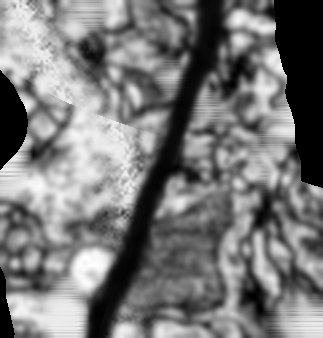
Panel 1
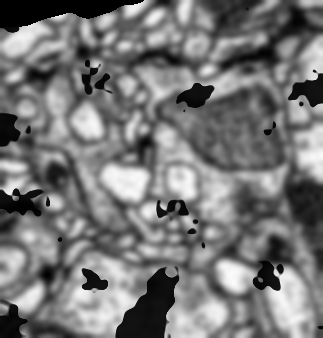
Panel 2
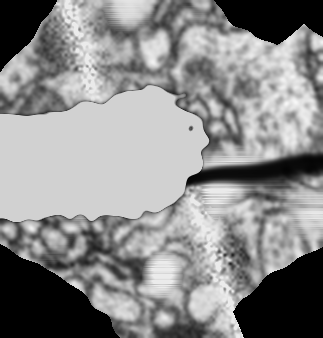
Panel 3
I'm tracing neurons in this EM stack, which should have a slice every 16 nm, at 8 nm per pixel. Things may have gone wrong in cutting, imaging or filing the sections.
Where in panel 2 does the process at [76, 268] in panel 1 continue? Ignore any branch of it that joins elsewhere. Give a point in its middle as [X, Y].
[229, 274]

